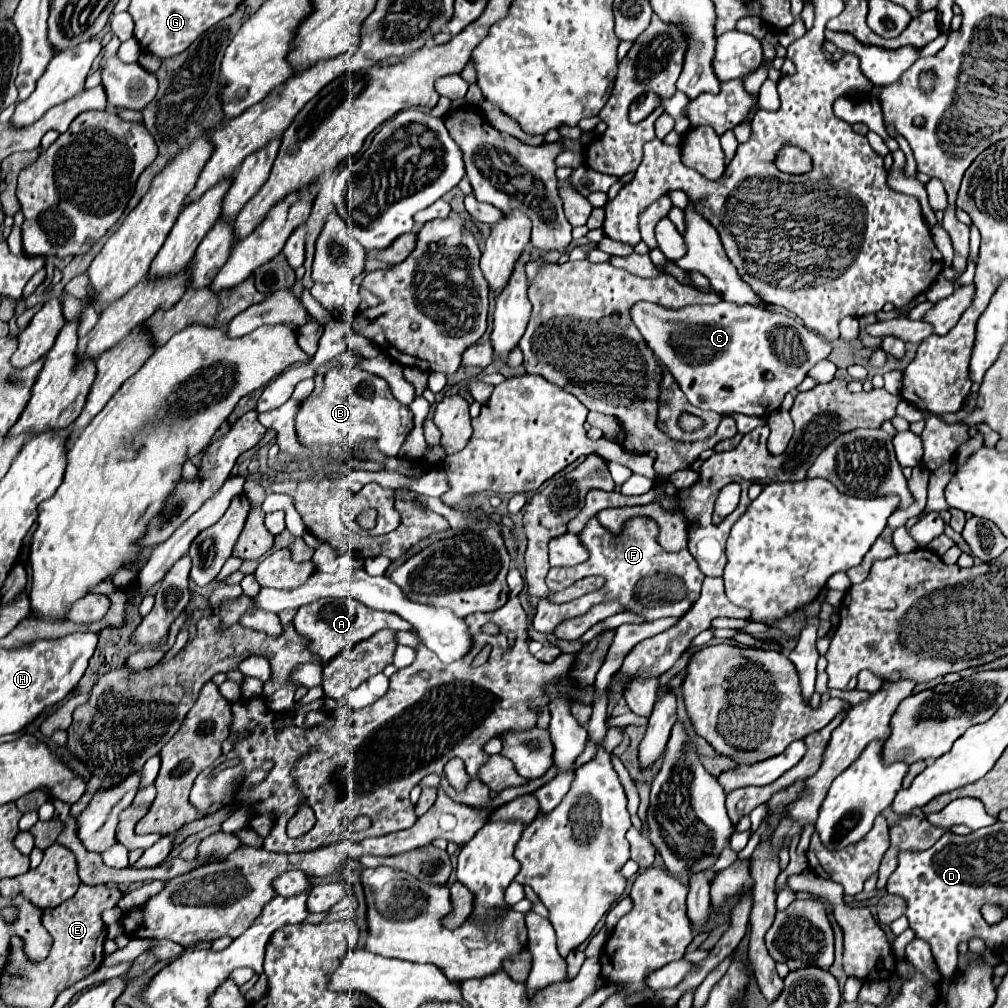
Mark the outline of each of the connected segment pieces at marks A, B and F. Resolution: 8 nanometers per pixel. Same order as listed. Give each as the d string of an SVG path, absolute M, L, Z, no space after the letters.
M321 598L307 606L299 606L293 618L293 624L299 634L311 638L309 648L315 654L319 654L323 662L331 660L341 650L351 648L353 644L369 638L377 630L383 630L383 628L411 630L411 624L399 618L397 614L387 614L385 610L371 610L369 606L363 606L359 604L359 600L353 600L353 598Z
M333 366L325 374L325 390L315 400L301 404L295 426L301 442L327 446L329 458L351 462L357 460L355 446L363 438L377 440L377 448L387 456L399 454L405 438L413 430L413 412L393 398L383 378L353 366Z
M595 516L587 522L587 526L577 536L587 548L589 558L579 566L551 568L547 574L547 588L551 592L559 592L585 576L603 576L605 586L597 592L585 594L567 604L539 600L537 614L533 618L533 628L537 632L553 634L555 628L563 620L583 616L585 612L589 612L591 606L599 602L619 602L625 610L641 614L645 622L655 622L665 616L683 616L693 606L693 602L699 598L701 582L705 576L699 570L695 558L691 556L688 549L675 552L675 554L665 552L657 542L659 524L653 518L633 516L623 524L619 534L613 534Z

